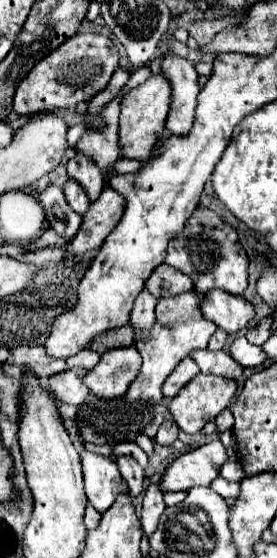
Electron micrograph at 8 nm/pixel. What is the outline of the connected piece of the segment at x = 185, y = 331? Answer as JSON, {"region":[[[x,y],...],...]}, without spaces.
{"region":[[[195,291],[159,299],[155,315],[157,315],[157,319],[155,319],[155,325],[151,327],[151,333],[147,333],[143,337],[135,337],[135,347],[143,357],[143,367],[141,367],[137,379],[129,385],[125,397],[101,399],[101,397],[89,395],[89,399],[77,407],[75,427],[87,443],[113,447],[123,441],[133,441],[137,433],[145,433],[147,437],[153,439],[159,425],[165,421],[165,415],[169,409],[169,403],[161,391],[167,375],[191,351],[207,347],[209,337],[217,329],[217,325],[213,321],[207,321],[201,315],[199,299],[197,299]]]}

